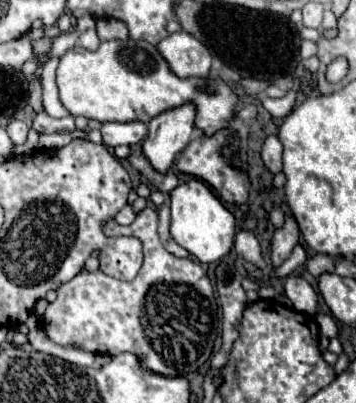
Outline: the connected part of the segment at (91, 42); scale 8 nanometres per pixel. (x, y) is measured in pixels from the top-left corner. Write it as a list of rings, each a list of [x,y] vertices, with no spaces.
[[[93,27],[93,29],[87,29],[85,33],[81,33],[79,41],[81,41],[81,47],[85,47],[85,49],[89,49],[89,51],[97,49],[97,47],[99,47],[99,43],[101,43],[101,41],[99,41],[99,37],[97,37],[95,27]]]

